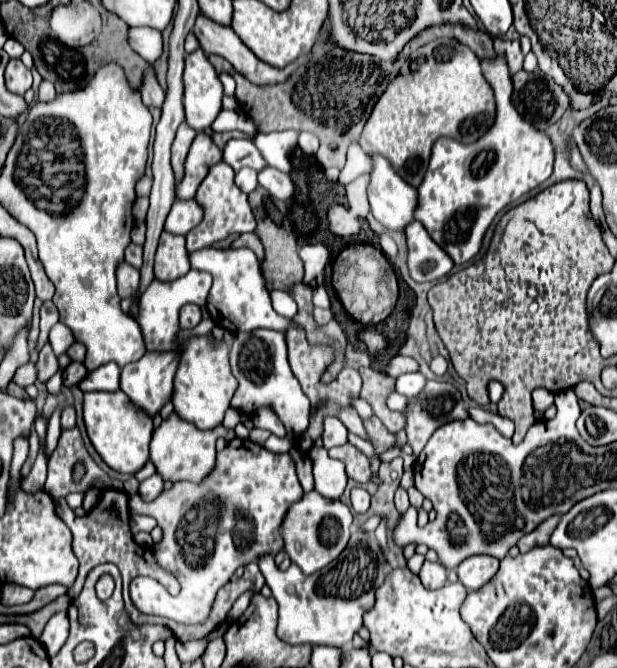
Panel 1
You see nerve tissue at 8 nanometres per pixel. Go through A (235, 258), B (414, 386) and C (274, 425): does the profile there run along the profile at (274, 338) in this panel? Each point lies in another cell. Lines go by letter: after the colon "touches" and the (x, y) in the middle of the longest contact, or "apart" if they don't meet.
A: touches (260, 328)
B: apart
C: touches (276, 415)

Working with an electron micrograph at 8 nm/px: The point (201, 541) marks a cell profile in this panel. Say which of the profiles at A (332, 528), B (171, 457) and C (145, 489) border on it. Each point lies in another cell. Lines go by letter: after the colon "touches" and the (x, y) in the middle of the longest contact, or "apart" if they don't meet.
A: touches (289, 507)
B: touches (204, 478)
C: touches (150, 500)

